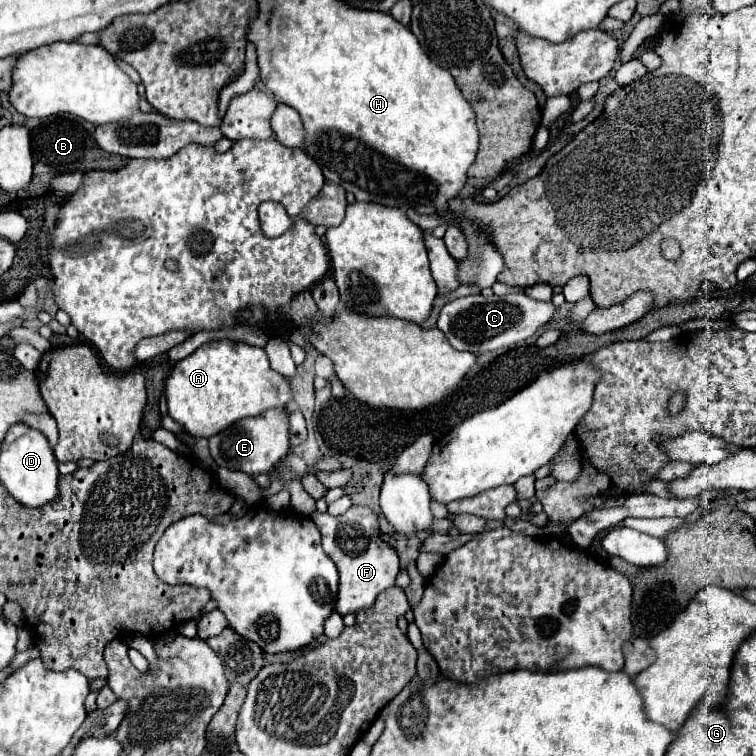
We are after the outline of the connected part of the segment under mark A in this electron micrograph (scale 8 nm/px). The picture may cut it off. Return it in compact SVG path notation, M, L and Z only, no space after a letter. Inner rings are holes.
M230 340L210 342L174 364L166 380L168 416L194 438L210 438L242 418L262 416L266 410L286 410L292 402L288 380L270 368L262 348Z

